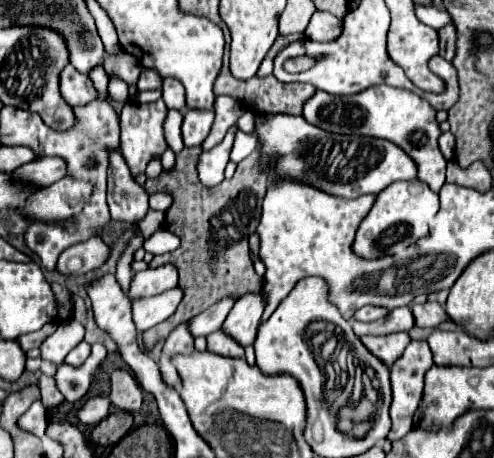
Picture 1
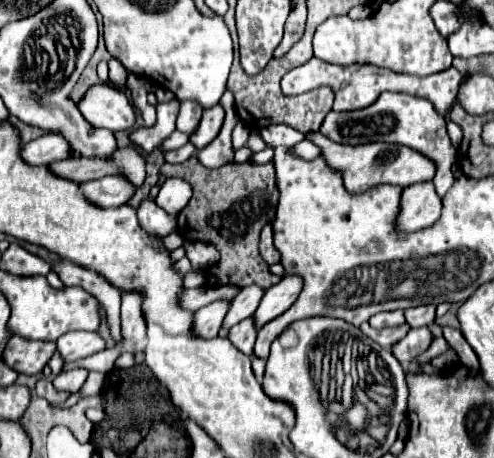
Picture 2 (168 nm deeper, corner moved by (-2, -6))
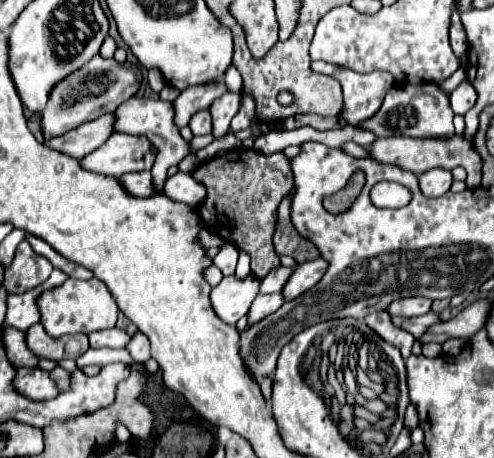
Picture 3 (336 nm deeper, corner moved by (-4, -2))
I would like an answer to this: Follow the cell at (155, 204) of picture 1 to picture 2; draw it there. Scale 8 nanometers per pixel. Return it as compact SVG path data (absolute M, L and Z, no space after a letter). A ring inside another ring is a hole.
M172 177L162 183L158 197L156 197L156 203L168 215L178 215L188 205L190 197L192 197L192 187L184 179Z

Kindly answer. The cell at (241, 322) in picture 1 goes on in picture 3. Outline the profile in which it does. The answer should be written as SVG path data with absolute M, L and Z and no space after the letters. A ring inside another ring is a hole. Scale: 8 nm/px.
M322 257L314 259L314 261L308 261L304 265L296 265L292 277L288 279L288 283L284 287L284 299L292 301L298 295L310 291L324 277L326 269L328 269L328 261L322 259Z

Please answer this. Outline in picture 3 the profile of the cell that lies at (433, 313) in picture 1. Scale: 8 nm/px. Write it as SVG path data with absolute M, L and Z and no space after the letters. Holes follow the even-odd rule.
M408 297L408 299L396 299L388 305L390 315L400 315L400 317L416 317L428 313L432 307L430 299L424 297Z

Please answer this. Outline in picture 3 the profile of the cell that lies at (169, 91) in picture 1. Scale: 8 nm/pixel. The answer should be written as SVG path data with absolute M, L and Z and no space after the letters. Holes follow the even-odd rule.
M198 111L192 121L190 121L190 129L194 135L210 135L212 133L212 119L210 119L210 111Z

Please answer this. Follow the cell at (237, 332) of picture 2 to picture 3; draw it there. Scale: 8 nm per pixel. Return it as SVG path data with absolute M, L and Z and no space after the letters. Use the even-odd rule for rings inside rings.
M280 291L280 293L272 293L272 295L258 295L256 301L254 301L252 307L250 307L248 325L258 323L258 321L264 319L266 315L278 311L282 305L284 305L284 295L282 295L282 291Z

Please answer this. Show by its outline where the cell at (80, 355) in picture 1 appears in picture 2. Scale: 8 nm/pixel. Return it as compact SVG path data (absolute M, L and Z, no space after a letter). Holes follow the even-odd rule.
M76 368L68 372L57 375L53 380L53 385L58 387L59 391L68 391L68 393L76 393L84 381L86 381L88 371L84 368Z

